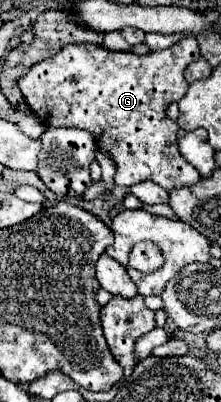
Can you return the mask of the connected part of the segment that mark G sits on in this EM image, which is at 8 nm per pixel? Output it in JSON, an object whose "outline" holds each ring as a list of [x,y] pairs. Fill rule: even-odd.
{"outline":[[[193,36],[181,38],[173,46],[149,52],[149,54],[135,54],[135,52],[111,52],[97,44],[67,44],[55,56],[37,62],[21,80],[19,88],[25,96],[29,108],[37,114],[37,118],[45,126],[77,126],[85,128],[95,136],[95,142],[105,148],[117,164],[115,182],[121,186],[133,186],[143,180],[153,180],[165,190],[189,186],[201,180],[197,170],[181,156],[177,148],[177,122],[167,118],[165,106],[177,102],[189,88],[187,80],[183,78],[185,68],[199,60],[199,44]]]}

